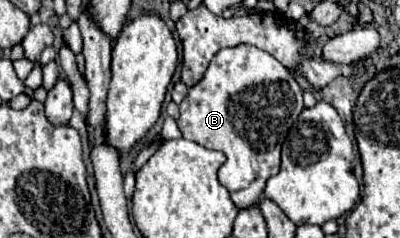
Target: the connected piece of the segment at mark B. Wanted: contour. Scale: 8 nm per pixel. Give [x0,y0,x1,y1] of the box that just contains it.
[177,45,303,209]

